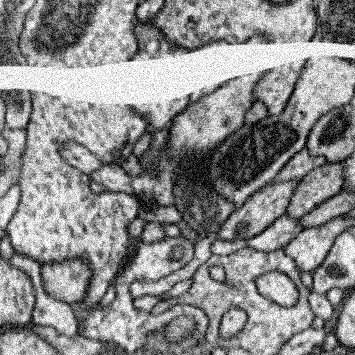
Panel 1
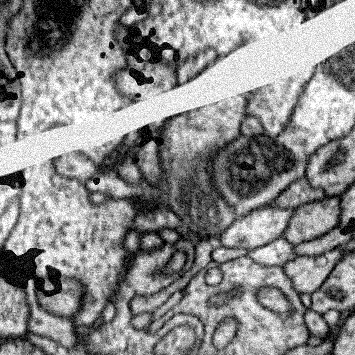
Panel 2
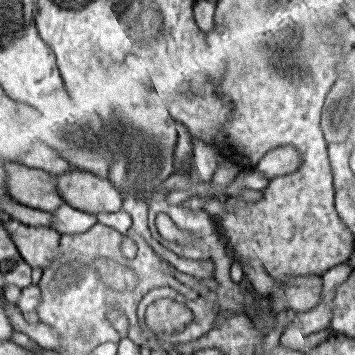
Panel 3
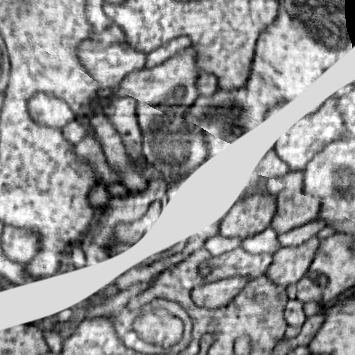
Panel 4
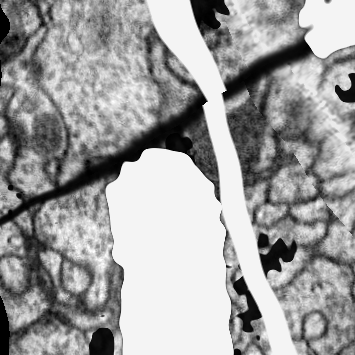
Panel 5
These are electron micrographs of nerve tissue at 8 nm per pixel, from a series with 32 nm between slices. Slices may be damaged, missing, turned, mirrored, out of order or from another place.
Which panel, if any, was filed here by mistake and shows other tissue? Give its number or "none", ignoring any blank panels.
none

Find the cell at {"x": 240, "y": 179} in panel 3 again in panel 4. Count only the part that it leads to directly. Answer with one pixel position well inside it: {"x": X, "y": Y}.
{"x": 74, "y": 132}

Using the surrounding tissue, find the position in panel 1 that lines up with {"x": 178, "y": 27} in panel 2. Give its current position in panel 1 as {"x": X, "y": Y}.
{"x": 192, "y": 20}

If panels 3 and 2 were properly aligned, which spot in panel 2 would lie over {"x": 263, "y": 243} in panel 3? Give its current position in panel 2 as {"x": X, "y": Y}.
{"x": 93, "y": 250}

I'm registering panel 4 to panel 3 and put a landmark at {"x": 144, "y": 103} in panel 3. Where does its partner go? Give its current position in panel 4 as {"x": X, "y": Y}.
{"x": 153, "y": 80}

